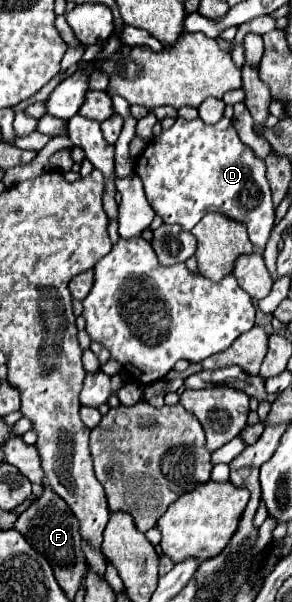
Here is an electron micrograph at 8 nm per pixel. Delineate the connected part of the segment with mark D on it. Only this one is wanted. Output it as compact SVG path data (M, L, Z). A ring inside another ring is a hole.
M177 118L169 130L163 130L161 136L153 138L135 164L137 176L143 180L145 196L153 210L163 218L165 224L181 224L185 230L191 230L205 212L221 212L233 220L239 220L247 226L249 240L255 248L263 250L271 230L275 226L275 208L271 198L271 188L265 178L265 160L255 156L255 152L243 144L237 136L231 120L221 118L215 126L207 126L201 118L183 120Z

